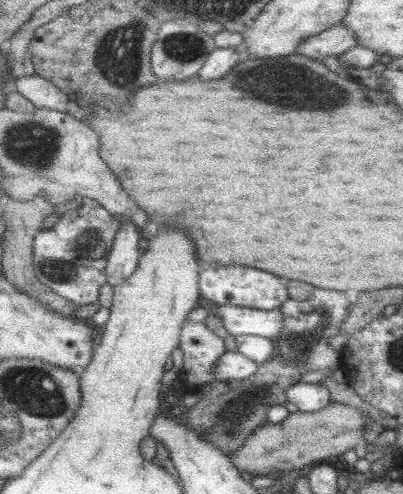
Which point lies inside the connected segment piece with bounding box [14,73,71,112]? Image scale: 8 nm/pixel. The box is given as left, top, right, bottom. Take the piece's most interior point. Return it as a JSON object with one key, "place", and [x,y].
{"place":[44,93]}

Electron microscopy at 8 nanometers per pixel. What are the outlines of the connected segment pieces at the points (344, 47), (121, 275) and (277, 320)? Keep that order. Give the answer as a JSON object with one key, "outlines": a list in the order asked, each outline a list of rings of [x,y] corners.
{"outlines":[[[[341,23],[303,40],[301,46],[297,48],[297,54],[318,60],[325,56],[338,58],[341,54],[347,53],[347,50],[353,50],[357,46],[359,46],[357,35]]],[[[123,220],[123,224],[125,226],[118,230],[110,256],[107,257],[106,273],[108,283],[113,287],[123,284],[137,270],[142,259],[139,228],[133,222]]],[[[219,305],[214,310],[215,317],[223,318],[225,328],[230,330],[230,334],[255,335],[269,339],[277,338],[283,330],[282,310],[261,310],[243,305]]]]}

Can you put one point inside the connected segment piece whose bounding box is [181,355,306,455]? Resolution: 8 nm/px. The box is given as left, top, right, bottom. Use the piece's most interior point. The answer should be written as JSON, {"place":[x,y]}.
{"place":[227,415]}

